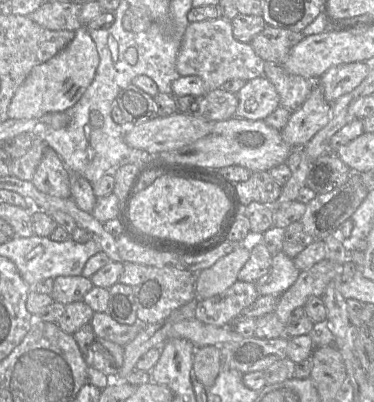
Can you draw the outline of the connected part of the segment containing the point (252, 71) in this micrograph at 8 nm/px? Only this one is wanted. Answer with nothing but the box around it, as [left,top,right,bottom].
[176,17,265,92]

